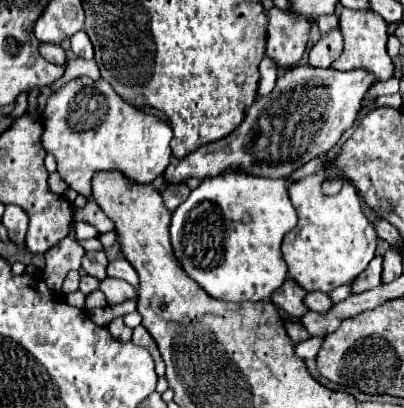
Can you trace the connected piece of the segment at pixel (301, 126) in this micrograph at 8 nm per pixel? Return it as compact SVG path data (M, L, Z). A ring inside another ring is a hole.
M311 66L289 68L279 74L277 84L269 96L257 98L245 110L243 122L229 136L213 144L209 142L207 146L199 146L195 152L181 160L173 160L165 170L165 178L173 184L179 184L185 178L203 180L229 168L241 168L255 176L287 180L311 158L333 148L339 136L353 124L357 112L361 110L361 100L379 96L379 90L373 82L375 78L367 70L337 72L333 68Z

